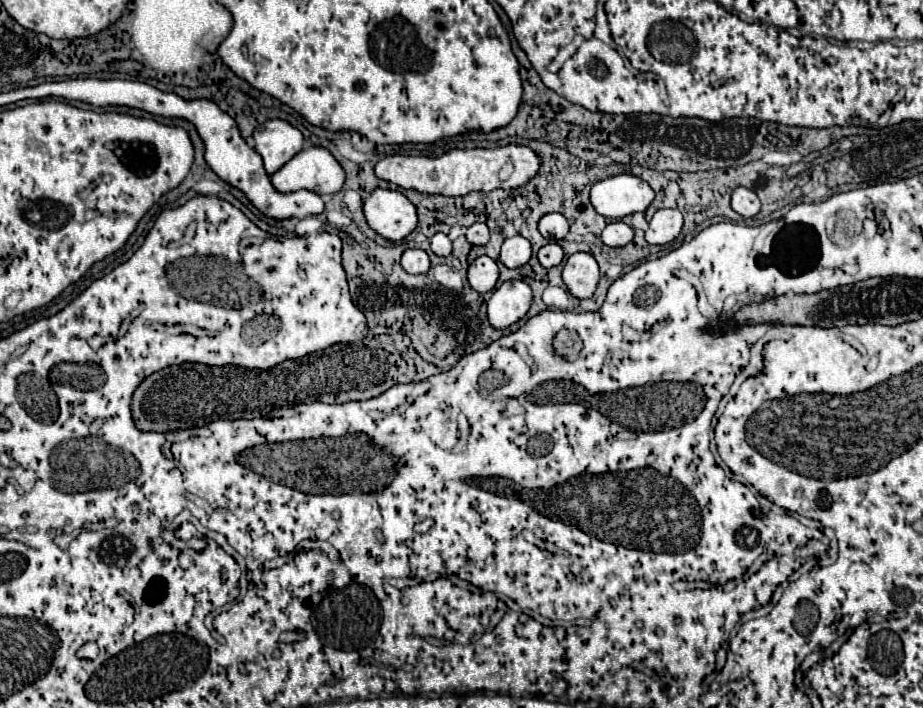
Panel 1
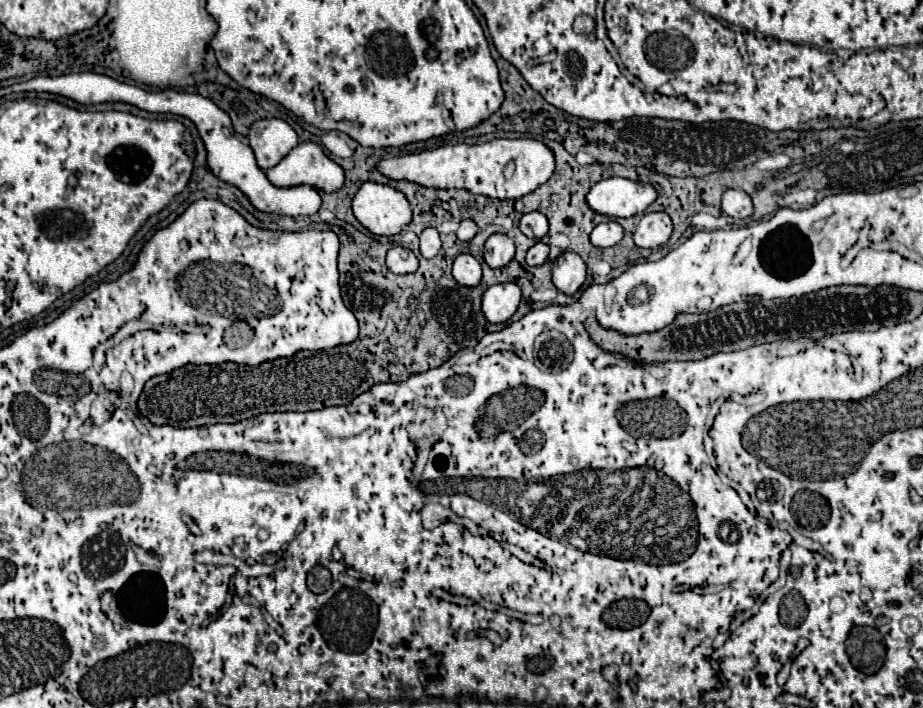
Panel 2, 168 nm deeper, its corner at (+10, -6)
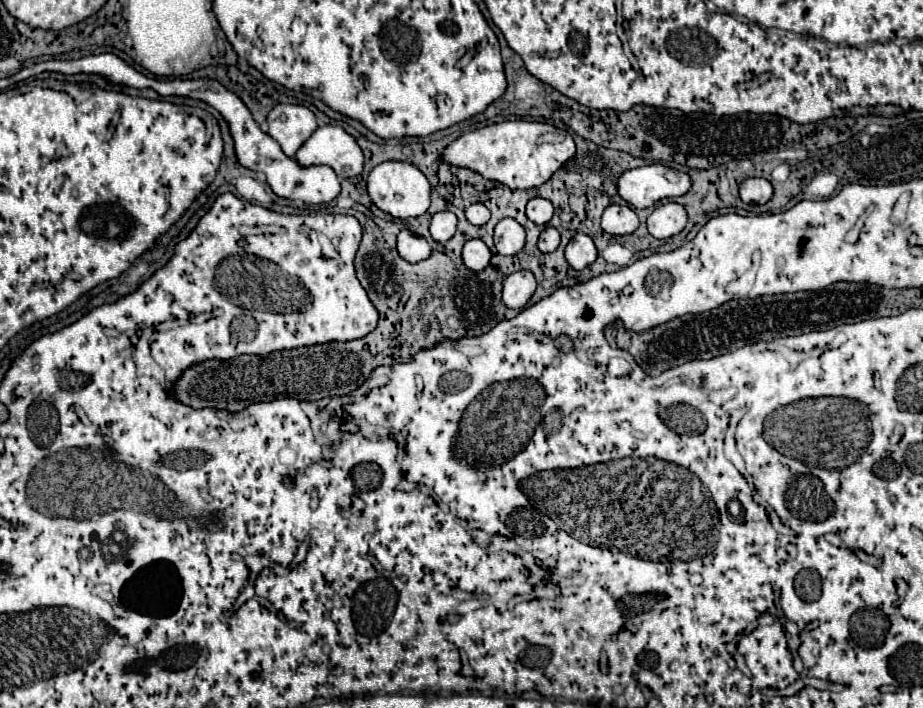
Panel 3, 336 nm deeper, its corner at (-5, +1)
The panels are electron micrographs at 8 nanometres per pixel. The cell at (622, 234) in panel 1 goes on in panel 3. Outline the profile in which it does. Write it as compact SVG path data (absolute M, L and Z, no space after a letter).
M609 205L601 217L601 229L609 235L629 235L639 227L637 213L629 205Z

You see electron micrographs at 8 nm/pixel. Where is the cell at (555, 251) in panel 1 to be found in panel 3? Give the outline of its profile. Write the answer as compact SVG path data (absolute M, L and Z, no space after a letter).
M545 227L543 233L539 235L539 243L537 247L543 251L543 253L549 253L549 251L555 251L559 247L559 231L555 227Z

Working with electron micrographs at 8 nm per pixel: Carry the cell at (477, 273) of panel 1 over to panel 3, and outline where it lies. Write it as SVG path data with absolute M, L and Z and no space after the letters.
M469 239L463 245L463 263L471 271L483 271L489 265L489 259L491 259L491 251L481 239Z

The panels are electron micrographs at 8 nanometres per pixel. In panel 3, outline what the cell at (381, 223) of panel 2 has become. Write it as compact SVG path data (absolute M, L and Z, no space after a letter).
M383 161L379 163L367 177L367 191L371 201L383 209L385 213L393 215L395 219L407 217L421 217L429 209L429 193L431 185L427 177L411 163L405 161Z

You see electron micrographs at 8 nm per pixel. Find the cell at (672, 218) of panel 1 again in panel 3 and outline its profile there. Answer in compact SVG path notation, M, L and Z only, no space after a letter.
M665 203L653 209L647 217L649 233L657 239L669 239L687 225L687 213L679 203Z

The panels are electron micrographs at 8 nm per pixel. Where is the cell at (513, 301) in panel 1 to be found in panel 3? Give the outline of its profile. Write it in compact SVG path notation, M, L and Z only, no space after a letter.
M515 271L505 279L503 303L511 309L523 309L535 293L535 277L531 271Z

